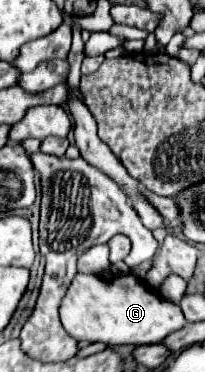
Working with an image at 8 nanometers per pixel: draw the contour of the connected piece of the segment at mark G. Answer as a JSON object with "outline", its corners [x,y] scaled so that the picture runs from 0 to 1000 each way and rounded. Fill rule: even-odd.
{"outline":[[[376,737],[288,823],[288,855],[337,903],[424,919],[571,925],[756,925],[912,871],[883,828],[737,785],[737,774],[649,737],[561,742],[541,758],[463,737]]]}

